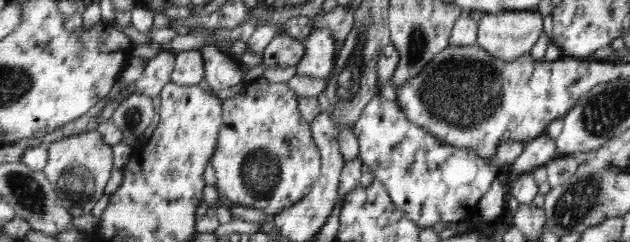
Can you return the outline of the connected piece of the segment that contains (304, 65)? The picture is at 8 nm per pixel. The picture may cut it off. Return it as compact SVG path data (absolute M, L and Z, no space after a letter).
M313 29L304 43L305 54L296 65L296 76L328 78L334 69L339 44L333 39L330 29Z

